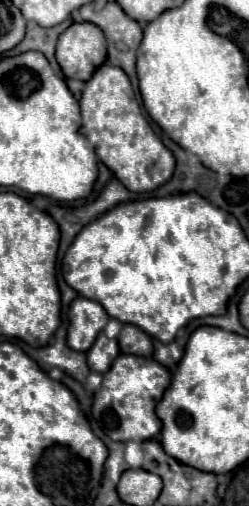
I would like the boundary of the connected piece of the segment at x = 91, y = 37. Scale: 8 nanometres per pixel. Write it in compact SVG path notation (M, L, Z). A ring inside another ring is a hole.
M72 23L58 39L56 59L68 79L88 81L106 61L106 37L94 23Z

